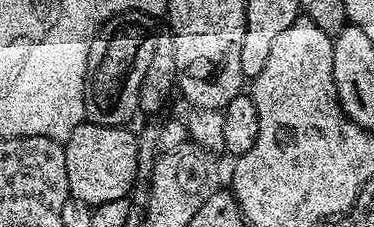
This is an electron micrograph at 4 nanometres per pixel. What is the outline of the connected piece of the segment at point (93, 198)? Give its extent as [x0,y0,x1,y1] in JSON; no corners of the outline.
[65,121,140,208]

